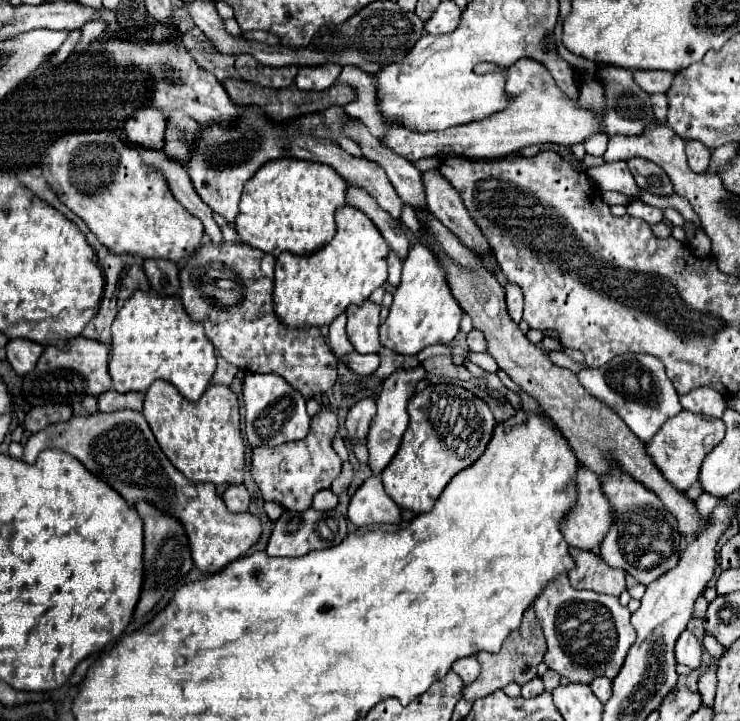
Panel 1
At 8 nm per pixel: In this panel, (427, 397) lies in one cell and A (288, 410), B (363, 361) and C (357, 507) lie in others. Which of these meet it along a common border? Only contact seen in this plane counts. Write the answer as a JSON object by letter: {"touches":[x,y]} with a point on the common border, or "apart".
{"A":"apart","B":"apart","C":{"touches":[387,493]}}

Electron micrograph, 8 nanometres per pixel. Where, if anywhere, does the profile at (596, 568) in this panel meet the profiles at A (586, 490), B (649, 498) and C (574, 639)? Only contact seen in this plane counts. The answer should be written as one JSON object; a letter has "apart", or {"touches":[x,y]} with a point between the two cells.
{"A":{"touches":[580,548]},"B":{"touches":[610,566]},"C":{"touches":[588,589]}}

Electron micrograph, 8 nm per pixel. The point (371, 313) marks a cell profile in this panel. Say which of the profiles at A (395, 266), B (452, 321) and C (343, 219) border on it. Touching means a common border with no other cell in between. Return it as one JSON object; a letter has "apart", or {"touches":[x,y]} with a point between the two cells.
{"A":"apart","B":{"touches":[378,334]},"C":{"touches":[355,304]}}

